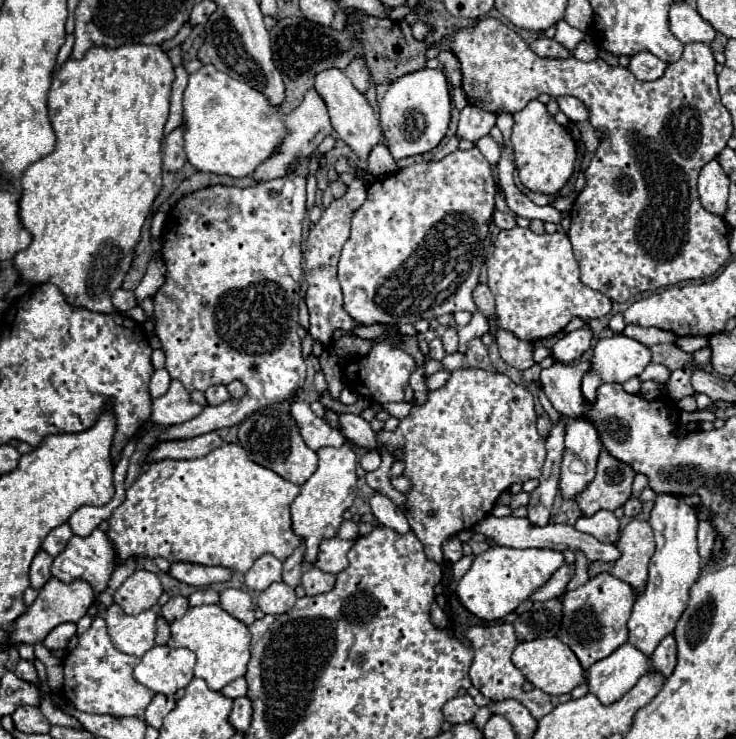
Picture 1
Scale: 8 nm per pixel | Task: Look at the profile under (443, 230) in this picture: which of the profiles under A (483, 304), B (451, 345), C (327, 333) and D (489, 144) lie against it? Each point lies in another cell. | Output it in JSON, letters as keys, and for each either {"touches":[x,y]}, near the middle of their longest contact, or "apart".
{"A":{"touches":[475,303]},"B":{"touches":[458,339]},"C":{"touches":[338,261]},"D":{"touches":[482,154]}}

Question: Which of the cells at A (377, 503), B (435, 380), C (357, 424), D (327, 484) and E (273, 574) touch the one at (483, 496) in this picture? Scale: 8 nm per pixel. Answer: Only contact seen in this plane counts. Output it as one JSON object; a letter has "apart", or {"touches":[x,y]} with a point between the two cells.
{"A":{"touches":[406,519]},"B":{"touches":[442,384]},"C":{"touches":[367,447]},"D":{"touches":[353,451]},"E":"apart"}

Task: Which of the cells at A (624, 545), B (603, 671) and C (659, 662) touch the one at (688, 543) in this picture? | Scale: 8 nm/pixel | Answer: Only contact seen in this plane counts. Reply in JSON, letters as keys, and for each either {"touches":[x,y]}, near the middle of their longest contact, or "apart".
{"A":{"touches":[650,558]},"B":{"touches":[638,649]},"C":{"touches":[659,643]}}

